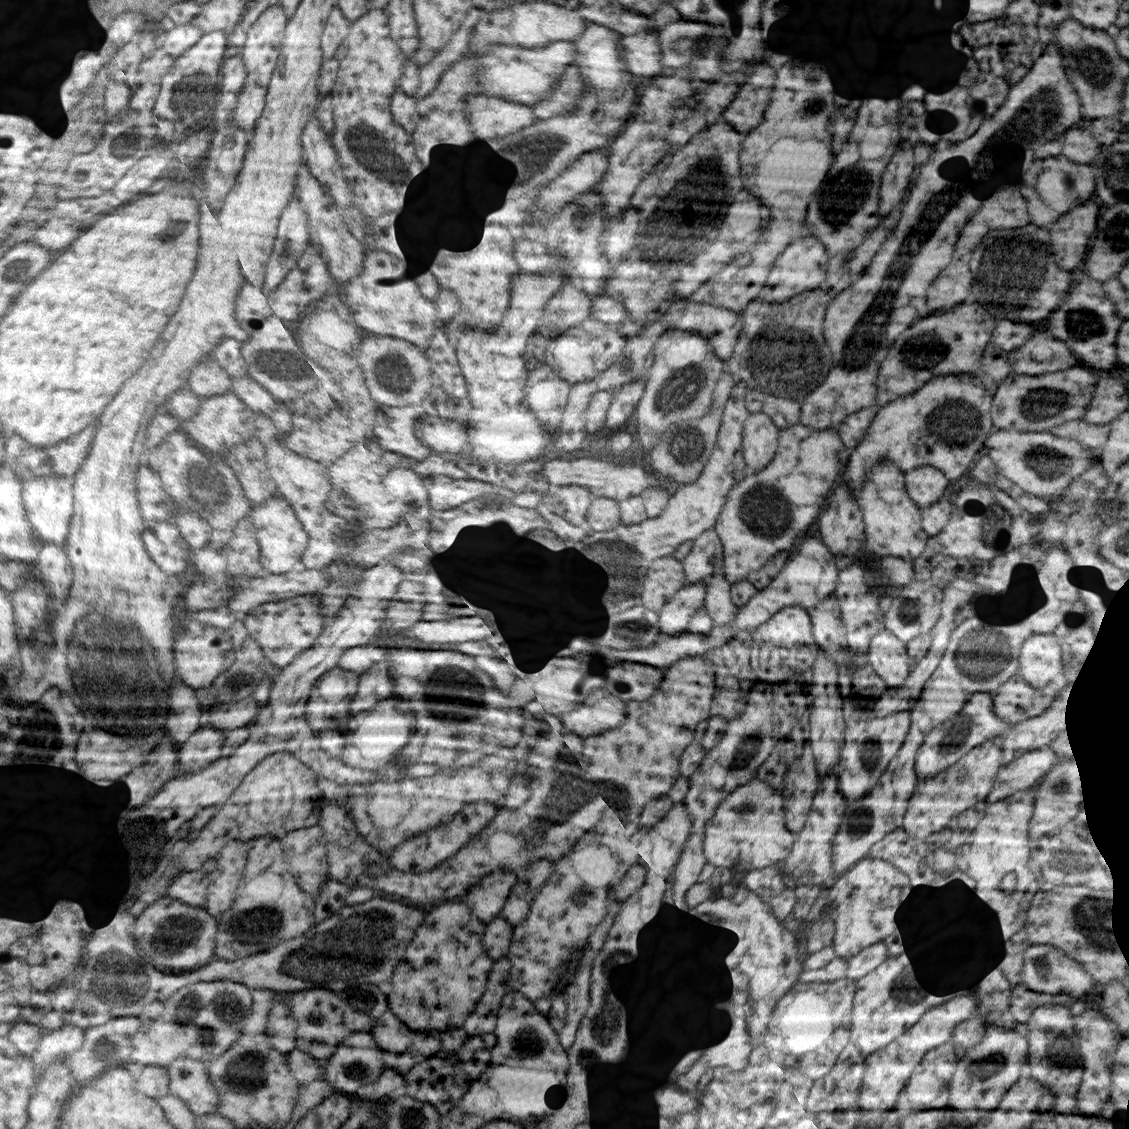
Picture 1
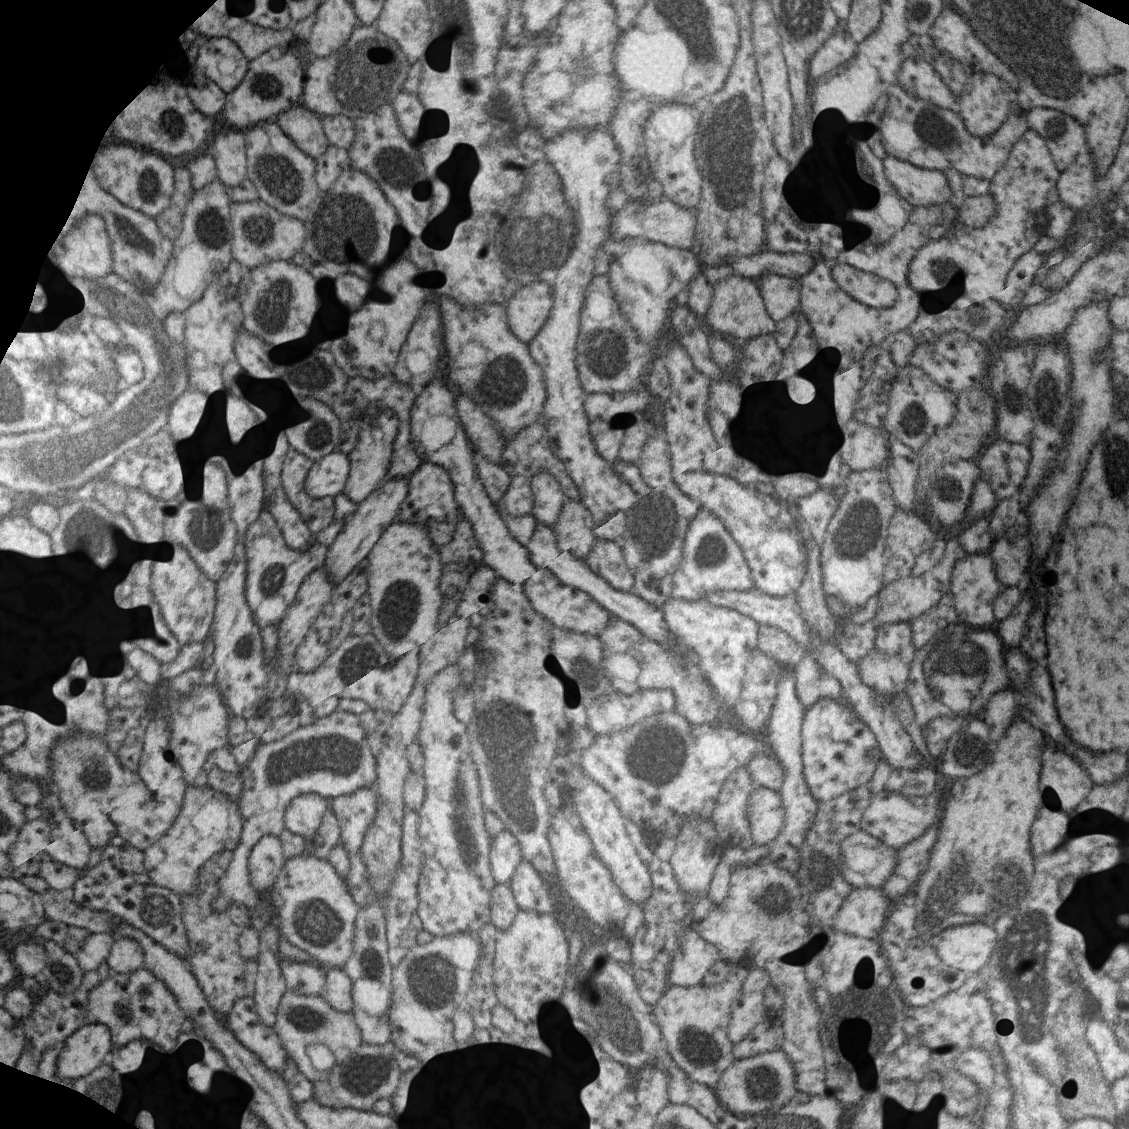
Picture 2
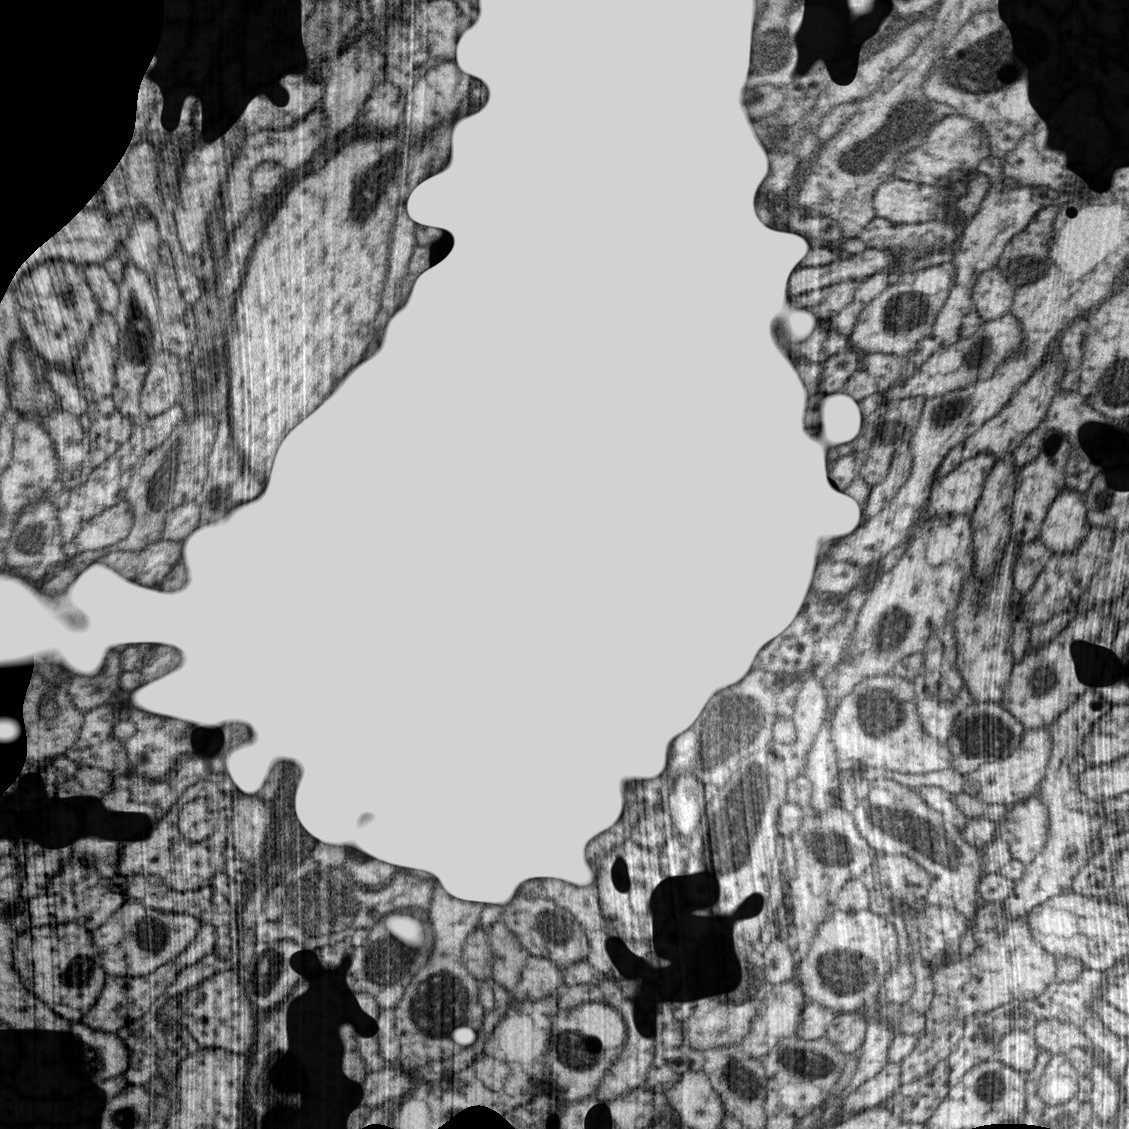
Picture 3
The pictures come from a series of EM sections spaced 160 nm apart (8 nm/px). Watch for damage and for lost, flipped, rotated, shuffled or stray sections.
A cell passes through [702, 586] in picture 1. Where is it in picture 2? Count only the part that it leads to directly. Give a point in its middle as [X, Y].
[542, 548]

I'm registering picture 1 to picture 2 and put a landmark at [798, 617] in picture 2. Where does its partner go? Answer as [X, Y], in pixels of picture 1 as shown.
[405, 544]

